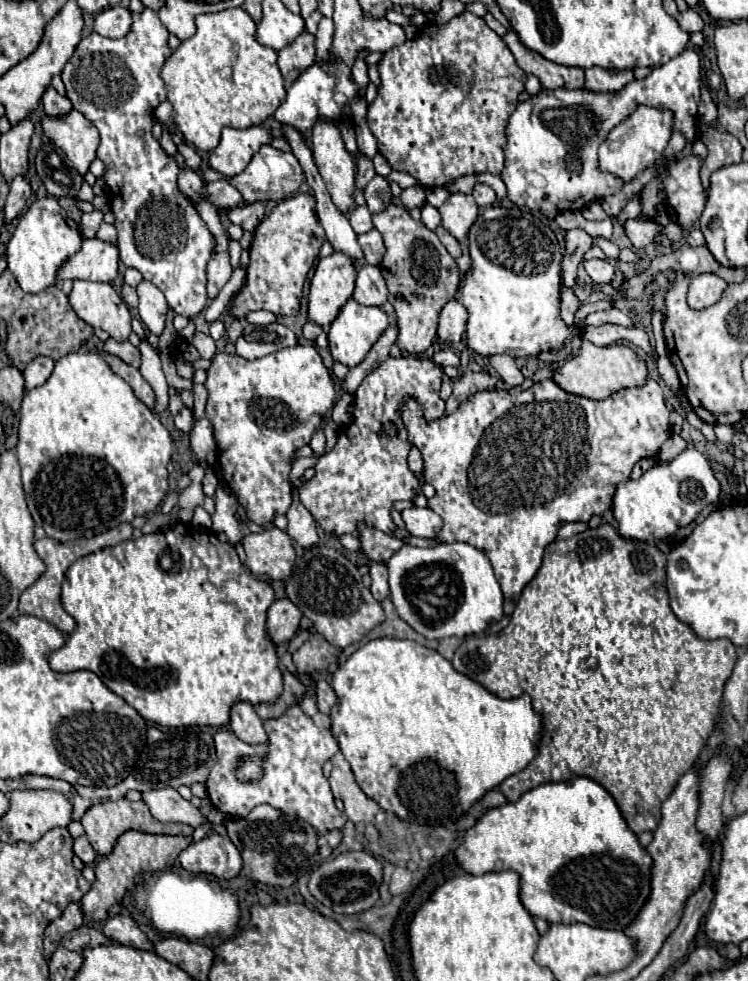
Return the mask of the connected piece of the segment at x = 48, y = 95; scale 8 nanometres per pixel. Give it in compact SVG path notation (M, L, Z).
M49 87L43 95L43 105L45 105L45 113L47 117L63 117L67 113L71 113L71 101L67 97L61 97L53 87Z

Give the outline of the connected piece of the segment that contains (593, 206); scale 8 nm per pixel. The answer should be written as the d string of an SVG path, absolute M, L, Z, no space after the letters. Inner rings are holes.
M595 201L595 203L589 203L587 207L583 207L581 213L583 213L583 217L589 219L589 221L601 221L601 219L607 217L607 213L605 213L603 207L601 207L601 203L597 203L597 201Z

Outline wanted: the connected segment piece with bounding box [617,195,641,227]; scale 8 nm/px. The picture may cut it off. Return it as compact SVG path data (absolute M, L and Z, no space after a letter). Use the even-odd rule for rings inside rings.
M637 195L637 197L635 197L635 199L631 199L631 201L625 205L625 209L617 215L617 223L623 227L627 221L635 219L635 217L639 215L639 211L641 211L641 197Z

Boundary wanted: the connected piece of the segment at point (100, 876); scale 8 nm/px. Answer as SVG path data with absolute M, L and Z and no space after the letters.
M127 831L117 839L117 845L111 855L103 857L97 867L95 867L95 883L91 891L81 899L81 911L83 915L93 921L105 921L109 915L109 909L117 903L121 903L123 895L127 889L135 885L135 877L141 873L153 873L153 871L165 871L175 865L179 853L189 847L193 837L183 837L183 835L149 835L141 831Z

